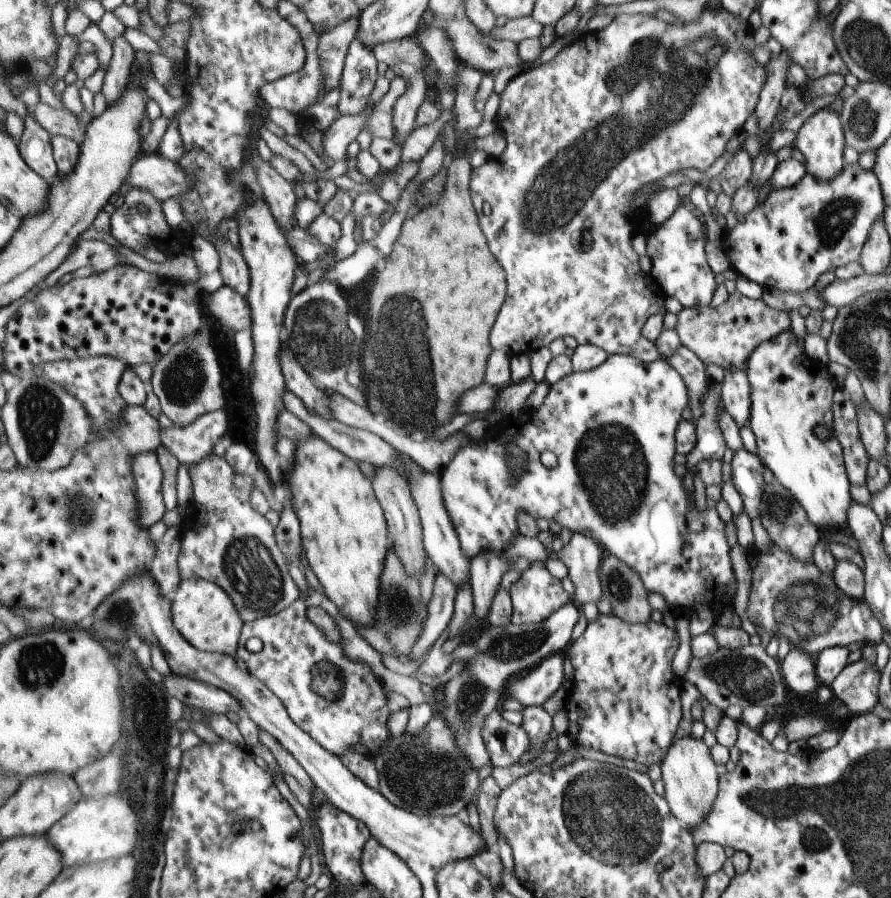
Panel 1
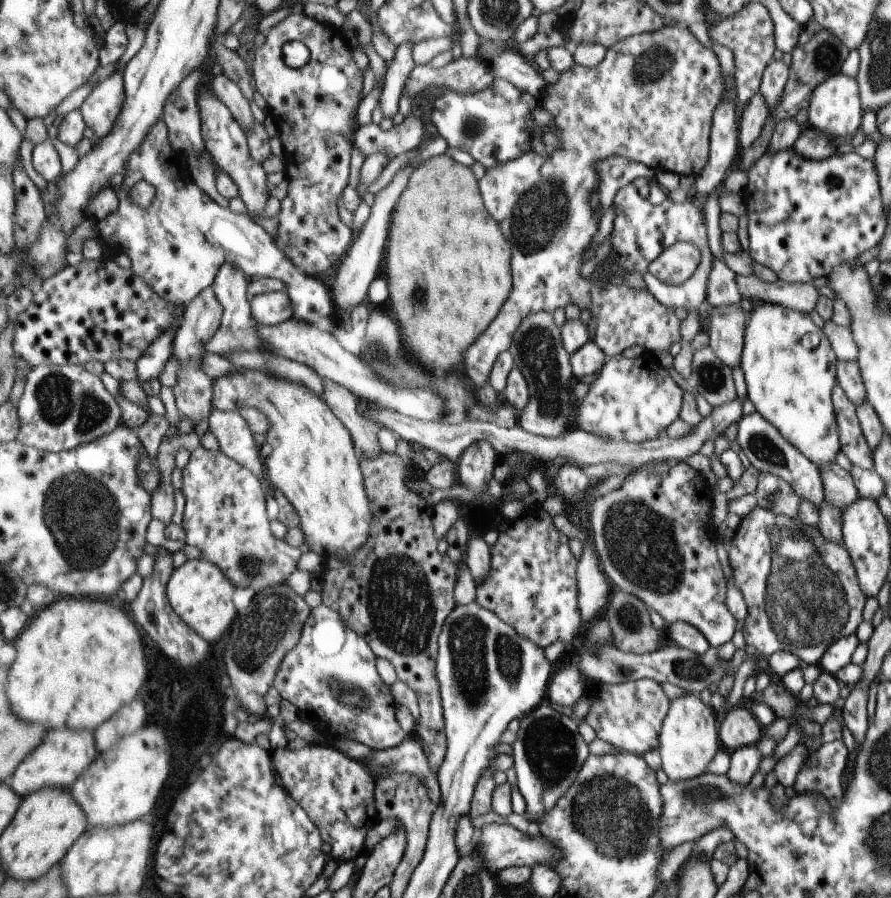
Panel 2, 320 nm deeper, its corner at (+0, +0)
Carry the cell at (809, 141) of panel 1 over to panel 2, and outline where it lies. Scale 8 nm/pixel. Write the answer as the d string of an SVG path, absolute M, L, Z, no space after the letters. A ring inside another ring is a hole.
M840 72L833 76L828 75L811 92L807 110L806 125L820 130L822 135L827 135L829 138L839 138L847 134L854 135L862 120L862 108L855 77L846 76Z

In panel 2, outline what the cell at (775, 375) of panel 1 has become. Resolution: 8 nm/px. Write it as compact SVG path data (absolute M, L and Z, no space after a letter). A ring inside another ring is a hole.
M752 303L743 333L740 368L744 374L746 398L795 448L817 468L829 465L839 452L836 420L830 394L836 378L836 356L822 331L809 315L773 303Z

